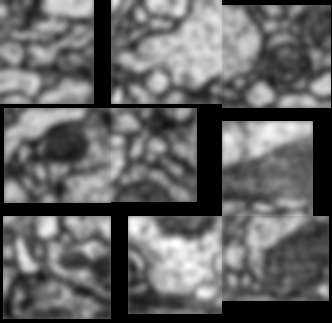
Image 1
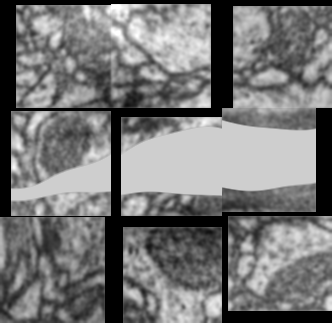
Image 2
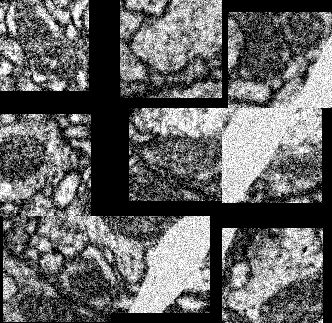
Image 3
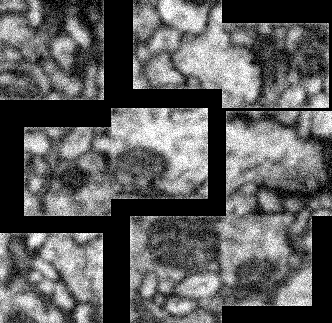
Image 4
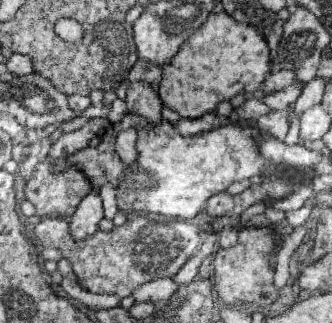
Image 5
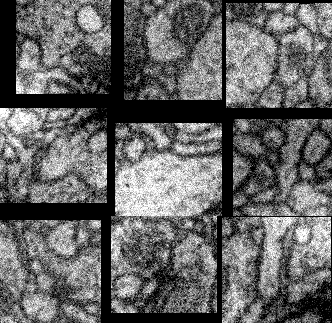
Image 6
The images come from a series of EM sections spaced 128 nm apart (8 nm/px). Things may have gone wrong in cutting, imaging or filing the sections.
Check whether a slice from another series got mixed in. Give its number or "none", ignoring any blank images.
none

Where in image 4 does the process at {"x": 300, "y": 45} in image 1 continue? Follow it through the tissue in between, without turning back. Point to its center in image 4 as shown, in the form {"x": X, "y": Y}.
{"x": 272, "y": 53}

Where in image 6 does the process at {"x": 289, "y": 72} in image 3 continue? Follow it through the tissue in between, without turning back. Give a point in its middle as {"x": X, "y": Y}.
{"x": 272, "y": 100}

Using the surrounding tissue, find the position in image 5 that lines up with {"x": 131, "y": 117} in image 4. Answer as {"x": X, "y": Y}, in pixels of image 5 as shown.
{"x": 145, "y": 134}

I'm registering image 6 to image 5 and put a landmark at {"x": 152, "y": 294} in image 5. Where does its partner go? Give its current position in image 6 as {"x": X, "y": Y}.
{"x": 147, "y": 283}

